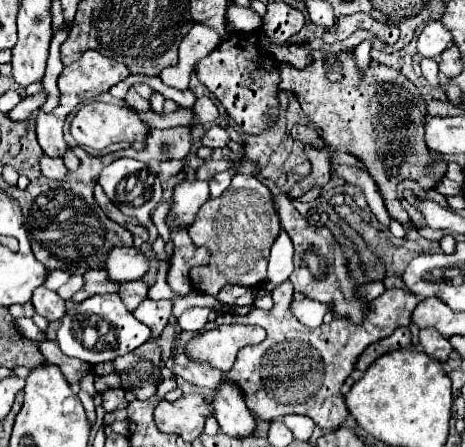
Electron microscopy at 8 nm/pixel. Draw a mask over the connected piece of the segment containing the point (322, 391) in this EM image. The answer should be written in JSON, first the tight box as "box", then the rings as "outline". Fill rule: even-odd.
{"box":[173,281,421,431],"outline":[[[283,281],[271,293],[273,309],[269,309],[269,311],[255,309],[245,316],[229,314],[218,316],[215,321],[207,322],[201,331],[183,331],[179,335],[177,361],[173,365],[173,371],[175,371],[175,375],[183,377],[185,381],[199,385],[207,391],[215,389],[221,381],[231,381],[231,383],[239,385],[239,389],[245,393],[249,411],[257,419],[271,421],[277,417],[285,417],[289,413],[297,413],[297,415],[307,415],[319,427],[333,431],[333,429],[339,429],[347,417],[347,405],[343,401],[339,387],[353,373],[359,355],[371,343],[379,341],[383,337],[389,337],[397,327],[401,327],[401,325],[407,327],[411,323],[411,311],[417,307],[417,303],[421,299],[405,289],[391,287],[383,295],[379,295],[377,299],[371,301],[369,313],[365,315],[363,325],[353,325],[349,319],[335,317],[329,325],[309,329],[309,327],[301,325],[289,313],[291,295],[293,295],[291,281]],[[224,323],[261,325],[267,331],[267,337],[263,343],[245,347],[239,351],[237,361],[229,373],[221,373],[219,369],[209,369],[207,365],[197,365],[197,361],[189,359],[189,355],[185,353],[185,347],[193,337],[213,330],[217,325]]]}

